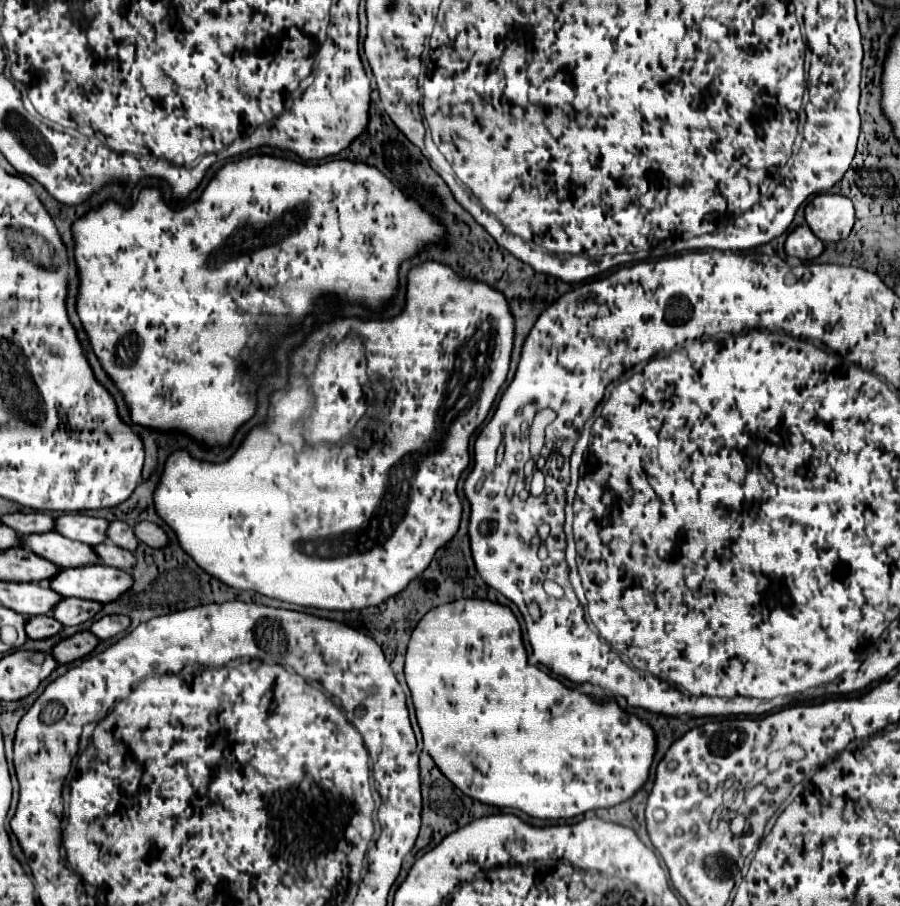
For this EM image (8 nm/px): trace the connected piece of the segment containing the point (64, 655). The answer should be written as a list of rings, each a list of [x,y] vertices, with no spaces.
[[[90,631],[76,633],[74,637],[64,639],[54,647],[54,657],[58,663],[72,663],[76,659],[90,655],[96,645],[98,645],[98,637],[92,635]]]

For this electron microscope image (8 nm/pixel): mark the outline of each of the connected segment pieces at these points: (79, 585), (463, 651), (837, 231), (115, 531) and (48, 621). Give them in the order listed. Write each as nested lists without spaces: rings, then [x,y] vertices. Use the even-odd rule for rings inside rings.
[[[88,565],[78,569],[62,569],[50,587],[62,597],[80,597],[100,603],[110,603],[130,591],[134,579],[128,571],[108,565]]]
[[[460,599],[456,603],[446,603],[438,609],[428,611],[422,621],[416,625],[412,631],[410,643],[408,643],[408,653],[406,653],[406,683],[410,687],[410,693],[416,712],[416,719],[422,731],[424,747],[434,759],[434,763],[440,767],[440,771],[466,795],[498,805],[498,807],[514,807],[522,809],[532,817],[538,819],[570,819],[574,815],[582,815],[590,809],[606,809],[614,807],[616,803],[622,803],[630,799],[638,789],[648,779],[648,771],[652,765],[652,755],[656,751],[656,739],[652,729],[642,723],[636,715],[628,715],[622,711],[616,701],[606,701],[604,705],[596,703],[592,697],[568,689],[538,667],[530,667],[526,649],[522,645],[522,633],[520,633],[520,623],[516,621],[514,613],[498,603],[490,601],[478,601],[478,599]]]
[[[820,193],[806,205],[806,223],[824,243],[846,239],[854,225],[852,201],[844,195]]]
[[[112,521],[110,523],[110,529],[108,529],[108,541],[118,545],[118,547],[124,547],[128,551],[136,551],[138,547],[138,537],[134,535],[134,529],[124,523],[124,521]]]
[[[50,615],[30,617],[26,623],[26,633],[30,639],[48,639],[48,637],[60,633],[62,629],[64,629],[64,625],[58,623],[56,619],[52,619]]]

